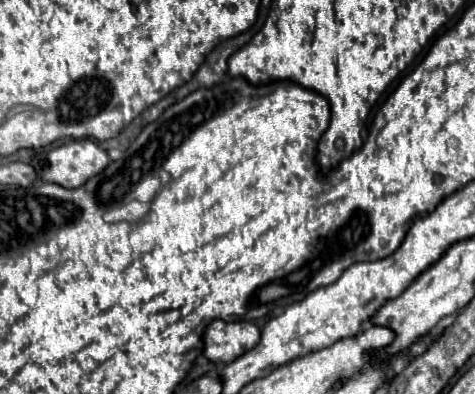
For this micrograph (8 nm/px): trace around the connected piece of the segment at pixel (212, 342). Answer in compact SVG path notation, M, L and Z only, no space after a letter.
M215 319L213 323L209 323L209 327L203 333L203 355L209 361L213 361L213 363L231 363L237 357L241 357L245 351L253 349L257 345L259 335L261 335L259 333L259 327L253 325L253 323L247 323L247 321L227 323L227 321Z

